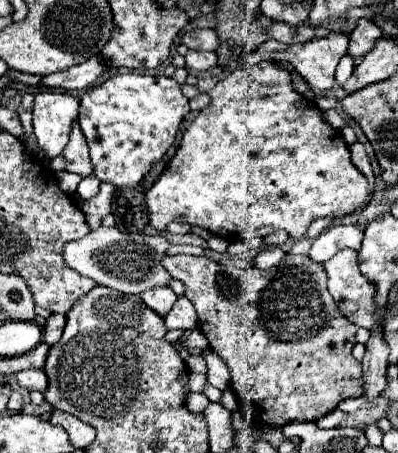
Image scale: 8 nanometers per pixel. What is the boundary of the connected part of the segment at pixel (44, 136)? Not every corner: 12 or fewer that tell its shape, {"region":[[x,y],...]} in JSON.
{"region":[[34,96],[34,136],[50,158],[68,144],[80,100]]}

